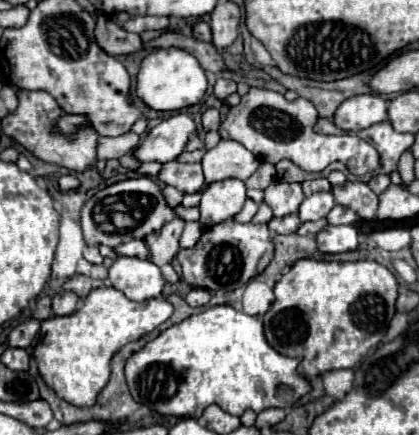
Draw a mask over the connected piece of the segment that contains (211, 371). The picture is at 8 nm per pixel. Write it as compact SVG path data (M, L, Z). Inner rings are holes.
M225 304L169 326L127 360L125 376L131 396L163 416L199 418L211 404L241 416L245 410L263 412L299 402L311 390L309 380L297 370L299 362L299 358L287 358L269 346L257 316Z

